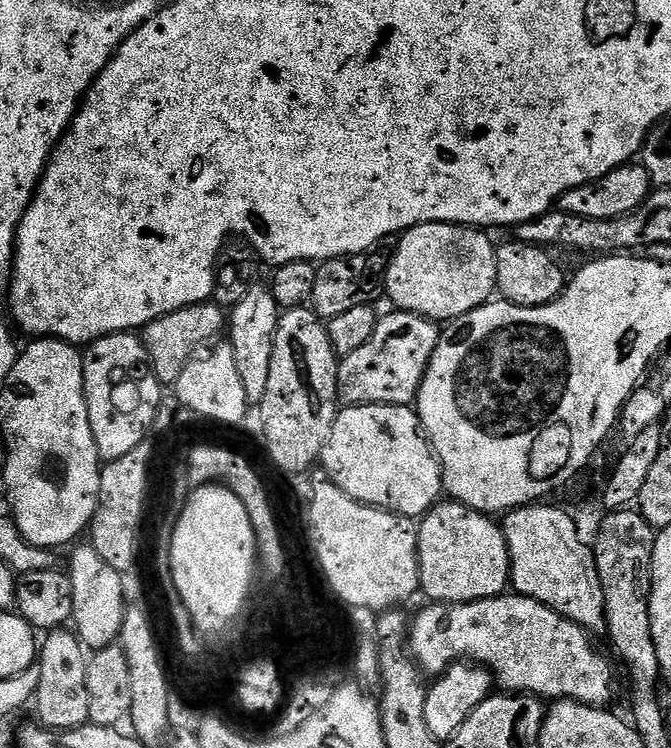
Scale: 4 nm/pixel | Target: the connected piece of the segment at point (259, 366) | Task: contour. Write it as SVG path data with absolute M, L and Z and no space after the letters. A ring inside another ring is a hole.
M249 287L246 298L232 307L226 320L226 340L234 350L234 362L238 366L246 398L252 406L259 406L266 394L266 385L270 379L270 358L274 354L274 334L278 330L282 311L278 302L274 302L271 287L256 287Z

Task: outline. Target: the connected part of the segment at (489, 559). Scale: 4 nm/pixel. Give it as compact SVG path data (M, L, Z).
M438 502L424 513L416 529L418 538L418 566L420 567L420 592L437 604L465 604L505 595L510 584L510 554L506 546L504 529L491 515L475 512L464 504Z

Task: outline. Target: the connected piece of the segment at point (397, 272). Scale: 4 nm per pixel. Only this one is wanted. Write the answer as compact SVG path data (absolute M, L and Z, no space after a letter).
M419 224L410 231L403 233L399 237L400 245L394 248L392 260L388 263L388 278L386 281L387 299L392 299L397 309L402 312L413 312L416 316L426 316L433 322L447 322L456 320L459 316L465 316L470 310L481 308L483 304L489 303L496 292L496 250L497 245L492 244L492 240L487 231L481 230L475 226L465 226L463 224Z

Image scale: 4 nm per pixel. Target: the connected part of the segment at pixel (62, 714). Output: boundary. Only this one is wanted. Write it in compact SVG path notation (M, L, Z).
M67 627L57 628L43 637L38 648L38 669L40 677L36 680L36 716L43 727L54 732L68 732L71 728L83 728L90 721L90 694L86 694L86 670L88 656L80 637Z

